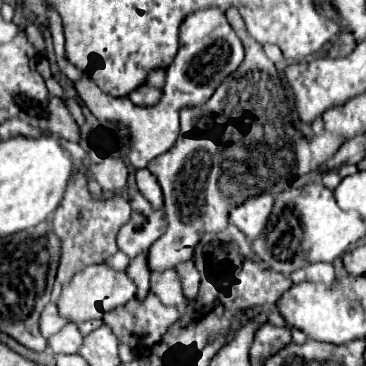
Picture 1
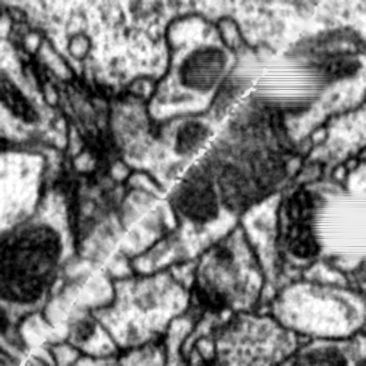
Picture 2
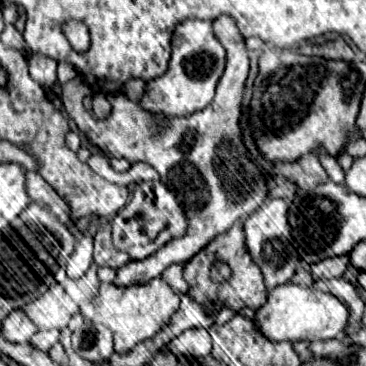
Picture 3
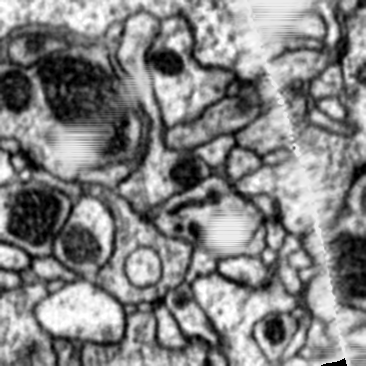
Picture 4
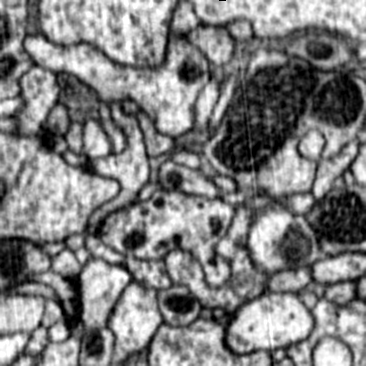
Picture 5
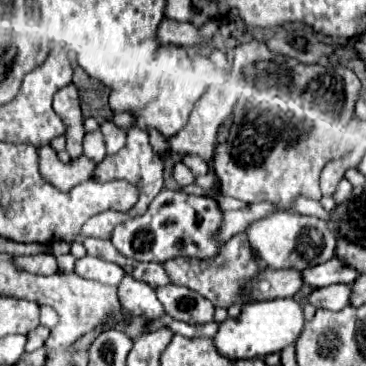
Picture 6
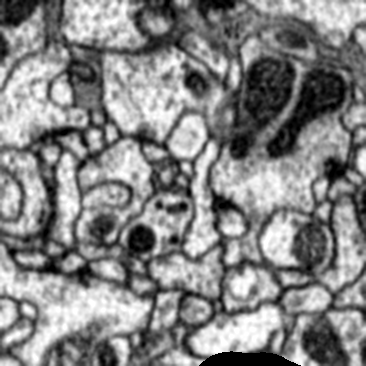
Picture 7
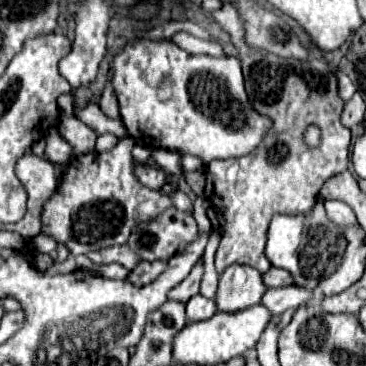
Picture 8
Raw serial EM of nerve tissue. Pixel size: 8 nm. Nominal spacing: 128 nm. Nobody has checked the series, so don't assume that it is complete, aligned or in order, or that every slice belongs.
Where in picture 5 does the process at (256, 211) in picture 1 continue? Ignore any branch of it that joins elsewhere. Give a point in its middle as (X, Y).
(279, 241)

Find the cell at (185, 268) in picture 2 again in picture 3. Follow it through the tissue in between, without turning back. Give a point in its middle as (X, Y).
(174, 276)

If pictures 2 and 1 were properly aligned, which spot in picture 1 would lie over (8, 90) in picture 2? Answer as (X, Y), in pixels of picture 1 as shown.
(12, 85)

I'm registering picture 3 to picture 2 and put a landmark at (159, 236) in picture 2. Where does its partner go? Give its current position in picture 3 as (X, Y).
(157, 242)

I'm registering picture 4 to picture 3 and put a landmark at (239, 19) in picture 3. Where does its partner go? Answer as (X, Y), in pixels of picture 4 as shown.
(121, 13)

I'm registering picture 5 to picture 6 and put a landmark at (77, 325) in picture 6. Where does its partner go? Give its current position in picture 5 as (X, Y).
(71, 323)

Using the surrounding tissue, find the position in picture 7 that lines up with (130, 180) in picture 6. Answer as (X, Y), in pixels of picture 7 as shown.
(124, 178)

